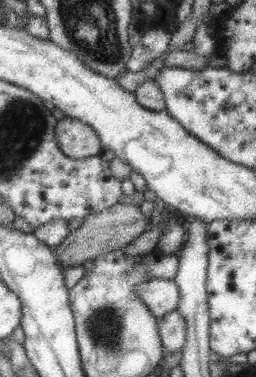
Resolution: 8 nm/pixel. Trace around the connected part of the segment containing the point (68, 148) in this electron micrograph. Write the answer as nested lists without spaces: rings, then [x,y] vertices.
[[[65,116],[54,127],[58,148],[71,159],[81,159],[98,155],[102,145],[97,134],[78,119]]]

